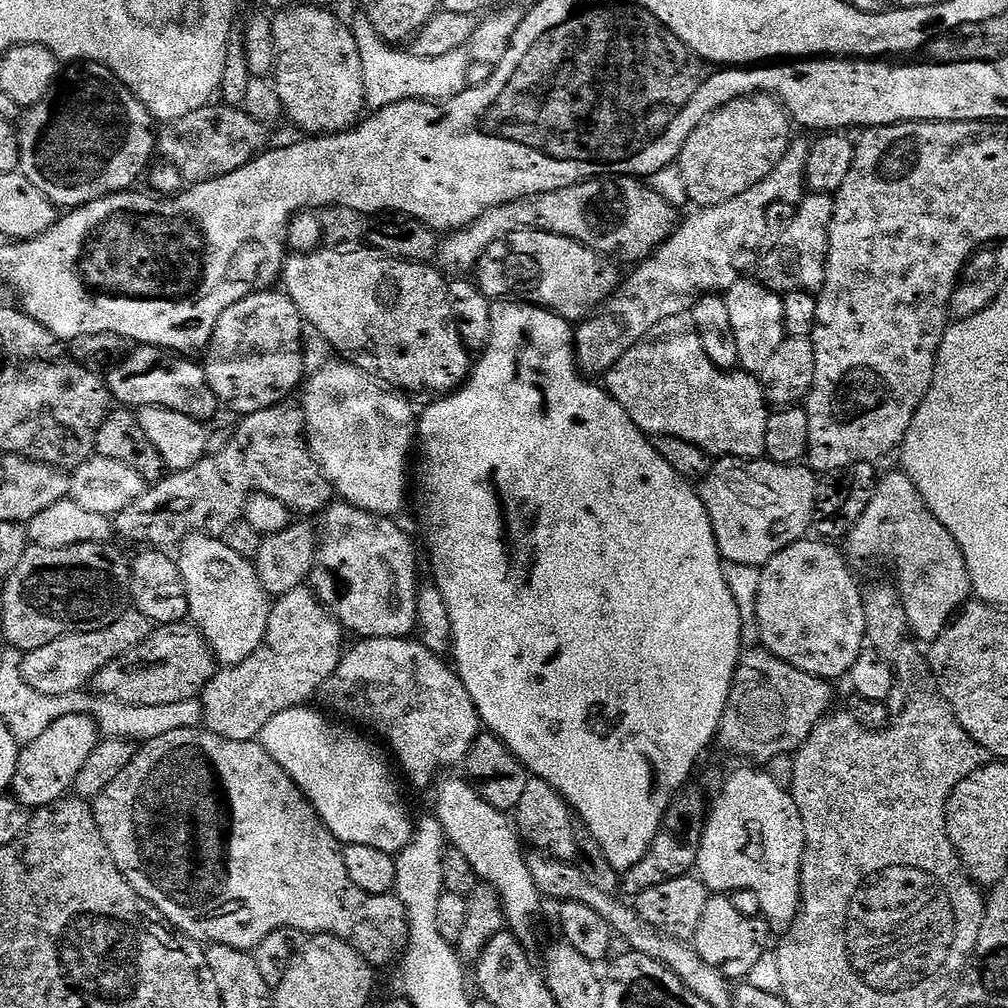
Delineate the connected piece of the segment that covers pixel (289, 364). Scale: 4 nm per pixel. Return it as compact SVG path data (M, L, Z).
M280 290L253 292L230 306L218 318L202 360L208 385L219 403L229 404L241 417L285 403L306 376L304 328L306 332L306 321L298 306Z

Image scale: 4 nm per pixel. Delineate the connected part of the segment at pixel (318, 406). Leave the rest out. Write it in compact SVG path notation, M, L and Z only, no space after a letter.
M329 362L315 369L303 381L298 404L304 410L304 434L308 452L320 467L320 473L331 484L333 493L343 503L364 512L372 512L376 516L395 517L395 512L404 504L404 487L410 484L408 455L411 452L413 455L414 441L418 436L417 413L412 413L411 406L404 401L407 399L399 391L354 364L339 363Z

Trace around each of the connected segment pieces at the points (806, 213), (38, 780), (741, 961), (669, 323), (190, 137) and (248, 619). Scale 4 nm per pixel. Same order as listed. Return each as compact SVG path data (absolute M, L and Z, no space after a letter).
M808 194L805 197L796 212L796 217L785 226L784 233L777 238L776 245L759 257L758 268L760 264L761 276L759 279L764 287L772 292L815 293L824 284L833 197L828 194Z
M82 714L58 719L45 734L20 748L11 787L13 797L28 810L44 808L65 797L99 741L99 728L92 717Z
M712 894L706 902L706 910L702 910L702 922L698 922L694 947L706 966L714 966L714 970L727 976L729 981L740 982L751 977L748 975L759 966L764 947L768 944L768 928L769 921L763 918L755 920L739 912L732 898L724 894Z
M683 312L674 318L666 318L658 326L654 326L654 330L650 330L640 341L632 348L628 349L626 354L622 354L622 358L618 358L616 365L608 369L606 379L606 391L615 400L619 408L626 410L626 414L636 423L636 427L649 437L657 436L673 436L680 438L686 442L690 442L694 446L698 446L703 452L708 453L712 458L735 458L738 460L759 460L765 455L764 446L766 444L766 426L770 415L769 409L766 407L764 392L760 389L759 379L755 375L749 374L743 370L735 370L736 372L723 372L720 368L712 365L712 360L708 357L708 352L704 349L704 344L700 341L701 333L696 327L695 315Z
M222 104L199 108L185 118L169 121L163 128L157 137L157 153L163 161L174 165L188 184L212 181L233 173L266 146L264 124L239 107Z
M190 535L179 545L178 563L184 585L188 591L188 615L197 632L208 641L217 665L233 668L241 661L239 655L228 656L216 636L229 636L236 640L245 636L249 644L242 650L252 656L266 638L268 619L272 613L270 597L256 577L256 565L251 559L236 554L215 535Z

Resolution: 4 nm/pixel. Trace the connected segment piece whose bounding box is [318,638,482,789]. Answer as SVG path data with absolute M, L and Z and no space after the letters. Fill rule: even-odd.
M364 638L356 643L360 644L354 645L349 652L347 649L341 655L340 667L334 670L334 674L330 674L318 693L318 700L340 716L349 716L360 724L369 724L392 747L392 752L396 755L401 770L408 775L409 782L416 788L431 789L443 768L463 765L474 738L482 731L480 715L476 712L466 686L449 665L447 668L443 664L444 660L439 655L424 648L415 639ZM346 668L372 668L372 680L356 684L354 677L344 676Z

